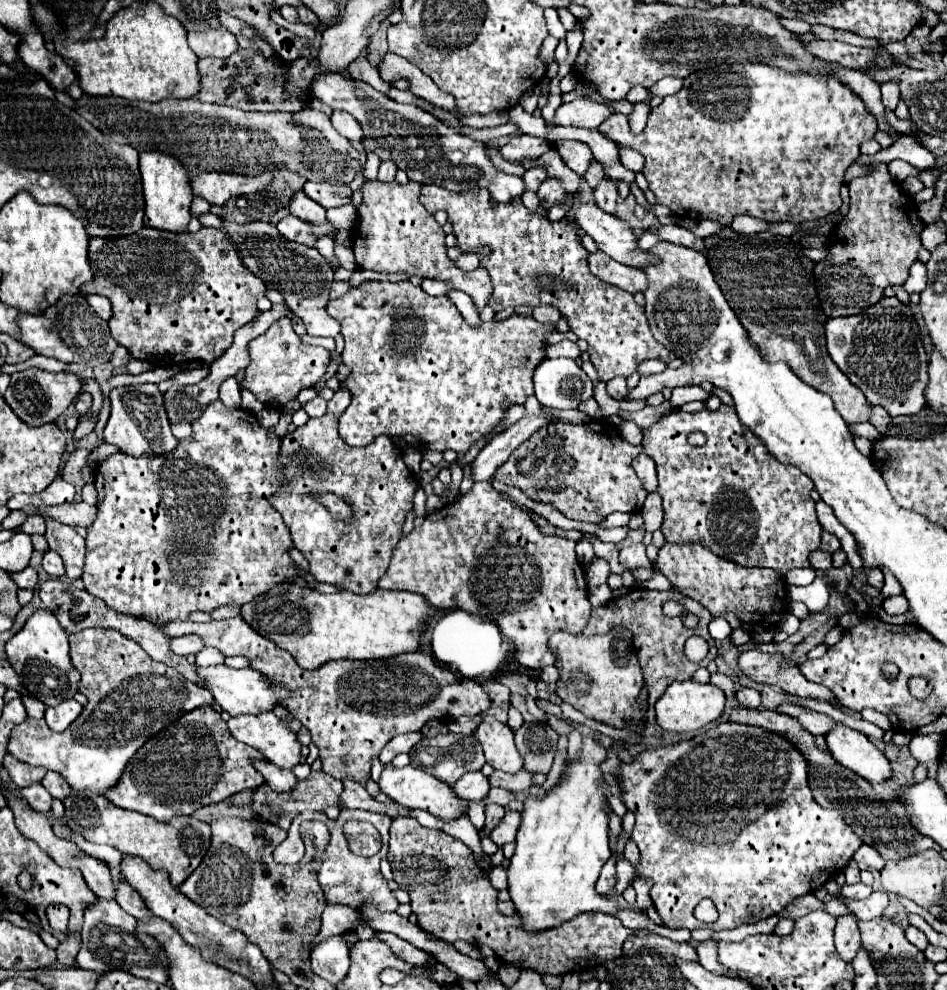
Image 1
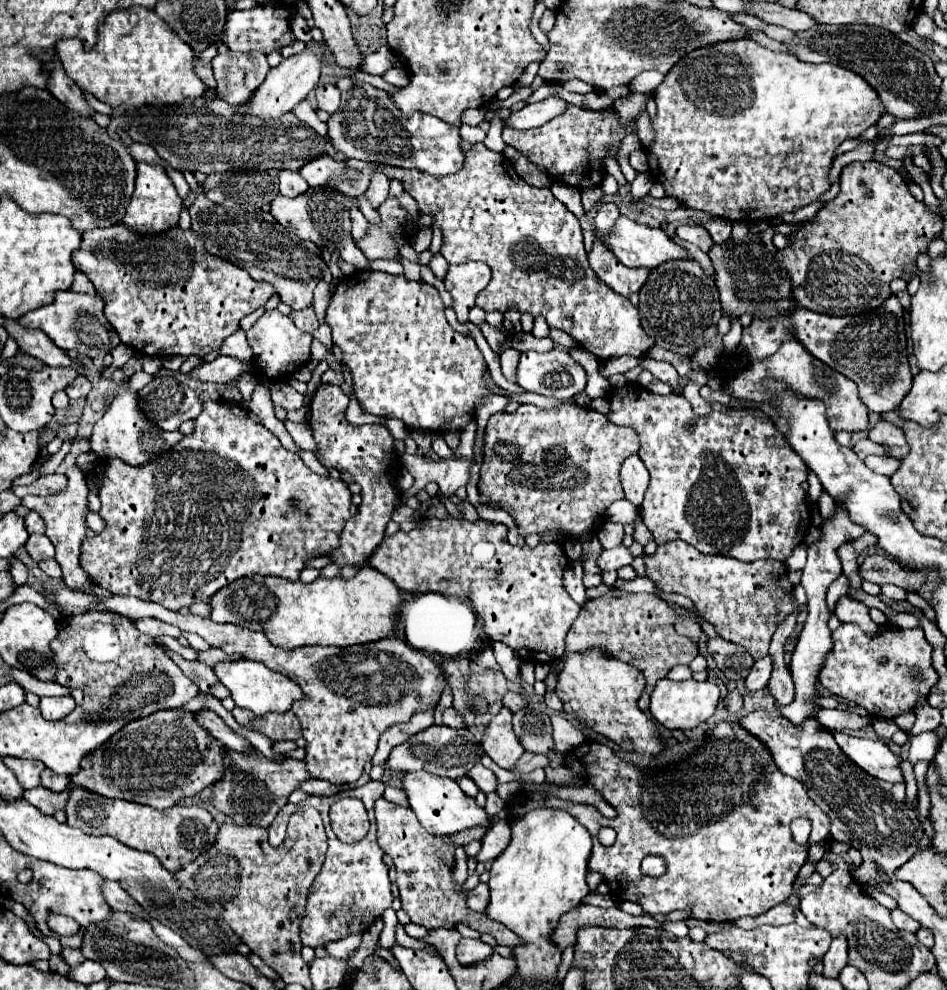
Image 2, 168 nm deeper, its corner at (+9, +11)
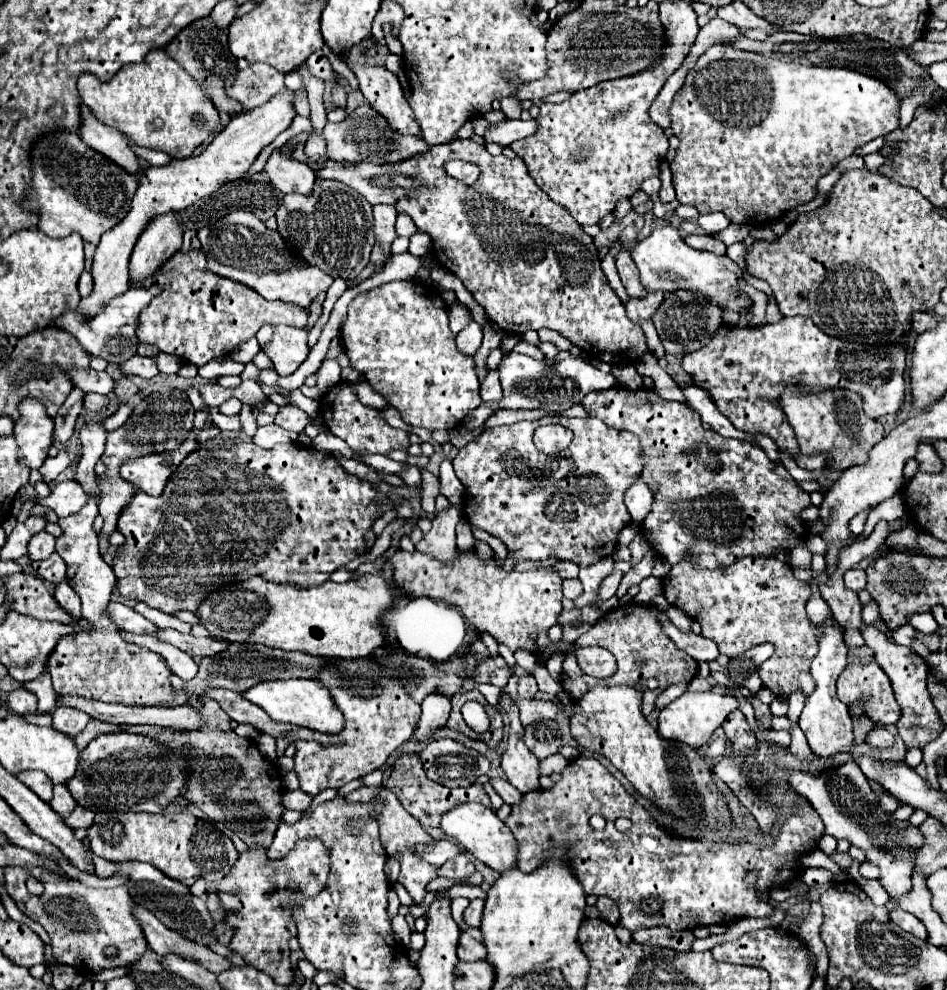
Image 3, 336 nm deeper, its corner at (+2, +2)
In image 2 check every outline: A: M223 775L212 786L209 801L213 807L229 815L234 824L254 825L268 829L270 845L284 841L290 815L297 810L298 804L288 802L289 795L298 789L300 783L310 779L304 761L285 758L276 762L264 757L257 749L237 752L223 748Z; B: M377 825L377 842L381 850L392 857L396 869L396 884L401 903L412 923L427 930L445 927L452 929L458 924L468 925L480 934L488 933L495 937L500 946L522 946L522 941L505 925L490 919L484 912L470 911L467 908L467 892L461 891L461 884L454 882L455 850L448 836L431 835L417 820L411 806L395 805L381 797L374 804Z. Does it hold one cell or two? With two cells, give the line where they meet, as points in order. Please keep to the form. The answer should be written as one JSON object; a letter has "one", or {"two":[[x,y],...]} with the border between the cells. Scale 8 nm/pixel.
{"A":{"two":[[288,802],[277,812],[268,828]]},"B":"one"}

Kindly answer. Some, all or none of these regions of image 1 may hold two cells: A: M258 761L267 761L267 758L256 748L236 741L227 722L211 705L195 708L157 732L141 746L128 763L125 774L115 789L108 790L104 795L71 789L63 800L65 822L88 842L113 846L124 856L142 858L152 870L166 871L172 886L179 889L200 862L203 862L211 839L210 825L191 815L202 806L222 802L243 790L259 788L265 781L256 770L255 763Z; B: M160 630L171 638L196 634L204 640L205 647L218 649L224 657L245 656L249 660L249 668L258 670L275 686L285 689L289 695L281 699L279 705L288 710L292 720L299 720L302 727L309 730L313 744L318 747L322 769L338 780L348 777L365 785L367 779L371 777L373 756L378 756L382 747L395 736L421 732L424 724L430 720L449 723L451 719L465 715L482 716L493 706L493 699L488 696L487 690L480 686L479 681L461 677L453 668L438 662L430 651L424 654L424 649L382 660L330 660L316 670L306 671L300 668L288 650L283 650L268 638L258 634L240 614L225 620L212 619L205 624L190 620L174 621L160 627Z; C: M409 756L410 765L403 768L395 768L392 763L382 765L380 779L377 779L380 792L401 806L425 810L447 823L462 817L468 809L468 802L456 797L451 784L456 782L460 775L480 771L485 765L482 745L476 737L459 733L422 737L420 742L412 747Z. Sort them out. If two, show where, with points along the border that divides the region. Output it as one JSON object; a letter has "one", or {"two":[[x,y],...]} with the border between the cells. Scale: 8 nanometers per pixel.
{"A":{"two":[[102,795],[119,807],[144,813],[159,821],[166,821],[176,815],[190,815]]},"B":"one","C":{"two":[[410,765],[422,769],[450,785]]}}

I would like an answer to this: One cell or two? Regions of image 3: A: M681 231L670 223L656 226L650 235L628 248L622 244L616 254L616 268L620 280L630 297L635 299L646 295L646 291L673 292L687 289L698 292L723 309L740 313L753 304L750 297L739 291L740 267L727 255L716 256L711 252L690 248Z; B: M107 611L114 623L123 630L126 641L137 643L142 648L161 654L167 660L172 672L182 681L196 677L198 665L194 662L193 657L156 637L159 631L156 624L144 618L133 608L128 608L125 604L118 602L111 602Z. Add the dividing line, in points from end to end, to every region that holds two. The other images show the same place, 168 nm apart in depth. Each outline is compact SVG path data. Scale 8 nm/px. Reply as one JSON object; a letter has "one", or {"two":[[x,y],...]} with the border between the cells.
{"A":{"two":[[629,248],[628,252],[638,271],[639,282],[645,291]]},"B":{"two":[[123,631],[139,634],[155,635]]}}

